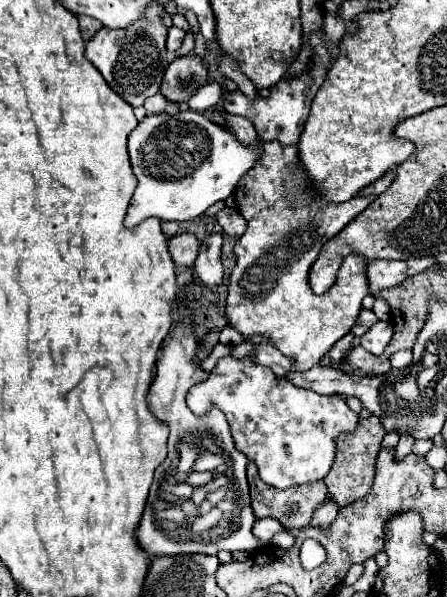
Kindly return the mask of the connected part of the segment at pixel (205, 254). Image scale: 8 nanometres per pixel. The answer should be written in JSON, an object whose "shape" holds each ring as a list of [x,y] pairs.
{"shape":[[[212,233],[202,241],[198,259],[194,263],[194,273],[204,281],[208,287],[216,287],[222,283],[222,263],[220,263],[220,247],[222,247],[222,233]]]}

